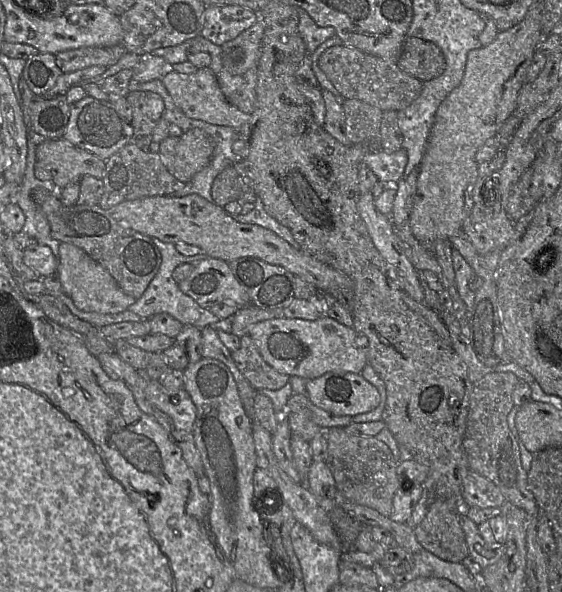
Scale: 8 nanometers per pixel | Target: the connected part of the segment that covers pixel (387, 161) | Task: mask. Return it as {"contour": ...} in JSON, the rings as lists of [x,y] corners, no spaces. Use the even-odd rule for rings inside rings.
{"contour":[[[403,148],[395,152],[368,151],[362,158],[362,163],[367,165],[375,173],[378,181],[384,184],[396,184],[404,178],[407,161],[407,151]]]}

